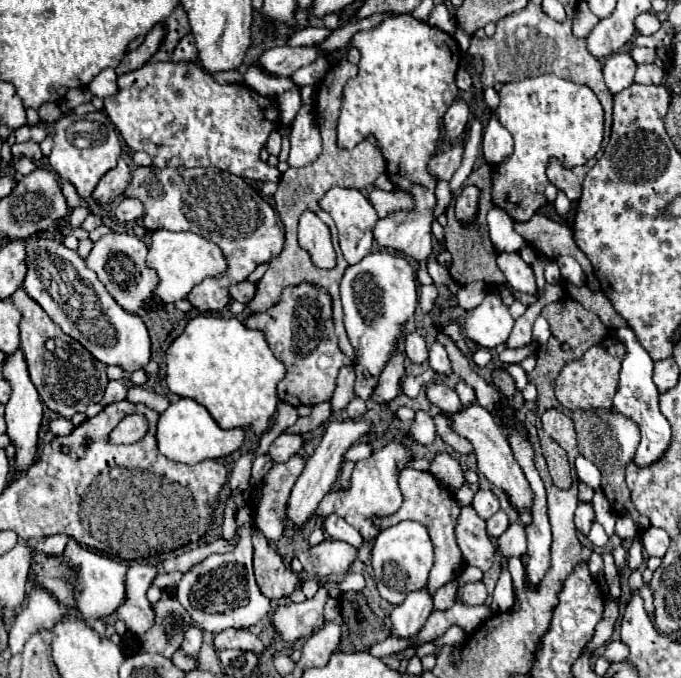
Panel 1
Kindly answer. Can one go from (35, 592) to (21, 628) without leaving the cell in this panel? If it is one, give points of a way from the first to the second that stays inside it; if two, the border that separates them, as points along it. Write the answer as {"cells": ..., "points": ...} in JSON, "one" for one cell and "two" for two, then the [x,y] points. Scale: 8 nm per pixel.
{"cells":"one","points":[[22,627]]}

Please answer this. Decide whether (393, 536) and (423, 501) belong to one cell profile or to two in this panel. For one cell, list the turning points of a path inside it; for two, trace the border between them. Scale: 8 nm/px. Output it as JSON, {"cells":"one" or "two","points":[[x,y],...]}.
{"cells":"two","points":[[383,527],[388,528],[408,520],[420,523],[420,525],[423,525],[428,530],[428,535],[433,543],[434,562],[429,574],[427,588]]}

